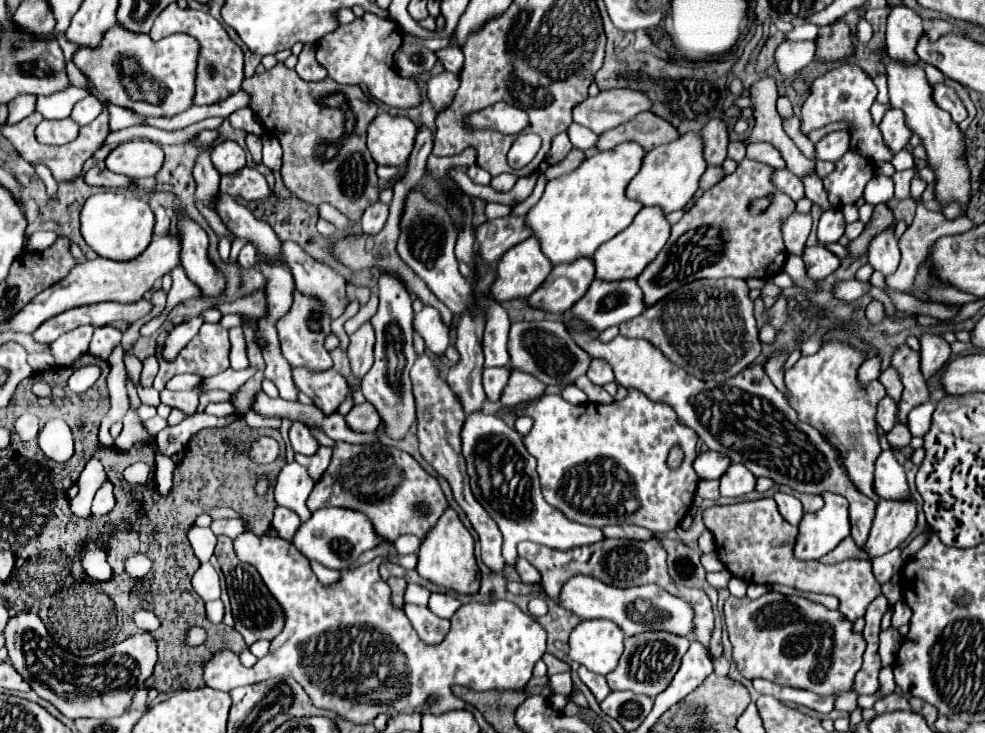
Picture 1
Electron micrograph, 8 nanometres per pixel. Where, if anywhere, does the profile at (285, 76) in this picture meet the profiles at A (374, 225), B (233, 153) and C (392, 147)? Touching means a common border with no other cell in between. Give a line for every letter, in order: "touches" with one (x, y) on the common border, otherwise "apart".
A: touches (366, 208)
B: apart
C: touches (366, 140)

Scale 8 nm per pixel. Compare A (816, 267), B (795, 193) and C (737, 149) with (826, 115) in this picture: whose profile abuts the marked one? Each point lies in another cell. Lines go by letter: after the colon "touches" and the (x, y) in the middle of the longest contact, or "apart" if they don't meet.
A: apart
B: apart
C: apart

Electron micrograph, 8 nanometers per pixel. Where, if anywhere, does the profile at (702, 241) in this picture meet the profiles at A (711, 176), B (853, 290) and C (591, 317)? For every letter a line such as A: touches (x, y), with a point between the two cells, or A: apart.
A: touches (716, 184)
B: apart
C: touches (642, 291)

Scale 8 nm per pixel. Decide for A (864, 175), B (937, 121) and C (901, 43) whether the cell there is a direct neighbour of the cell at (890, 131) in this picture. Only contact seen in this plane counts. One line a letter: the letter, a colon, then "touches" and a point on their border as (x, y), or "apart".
A: apart
B: touches (904, 117)
C: apart

